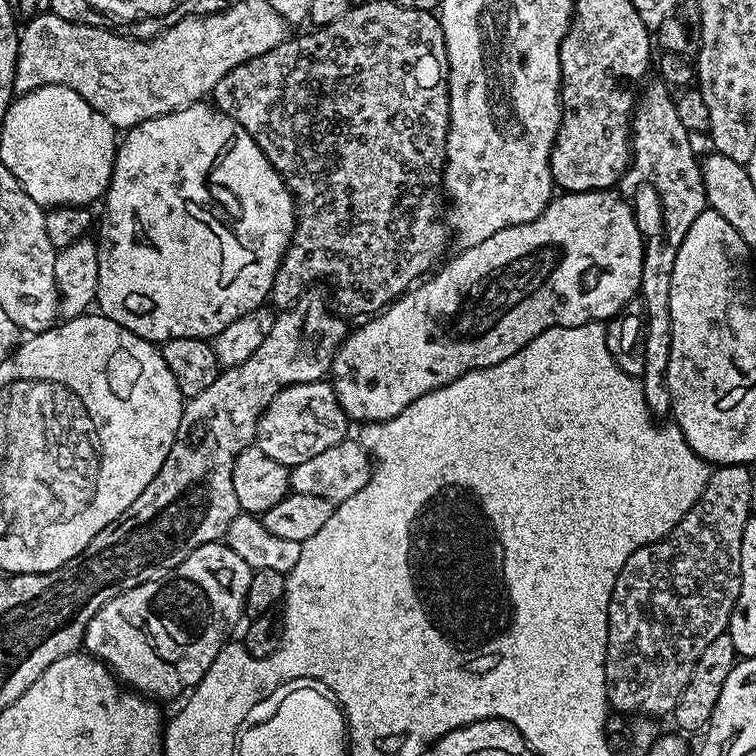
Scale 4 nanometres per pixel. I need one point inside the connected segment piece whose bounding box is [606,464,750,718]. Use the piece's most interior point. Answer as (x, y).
(667, 605)

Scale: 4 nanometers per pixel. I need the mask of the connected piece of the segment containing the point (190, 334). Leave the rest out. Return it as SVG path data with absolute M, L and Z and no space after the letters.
M208 102L191 104L180 108L177 112L167 112L158 118L150 118L146 122L136 124L127 129L128 136L119 141L116 149L116 161L112 167L112 180L103 197L104 221L99 221L98 232L98 290L96 291L95 307L99 315L118 322L118 326L126 326L134 334L153 342L163 342L174 338L194 338L195 340L208 340L215 338L230 322L250 314L255 308L261 307L269 299L274 282L274 274L278 274L278 266L286 254L296 229L296 202L286 182L270 166L266 154L230 118L225 112Z

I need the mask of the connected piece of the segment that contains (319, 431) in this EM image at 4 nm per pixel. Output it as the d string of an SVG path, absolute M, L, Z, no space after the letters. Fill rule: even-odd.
M327 379L309 384L291 384L289 388L281 388L268 409L261 414L260 421L256 423L254 444L262 450L262 454L266 454L266 458L274 458L274 462L279 464L295 466L349 439L348 427L348 416Z

